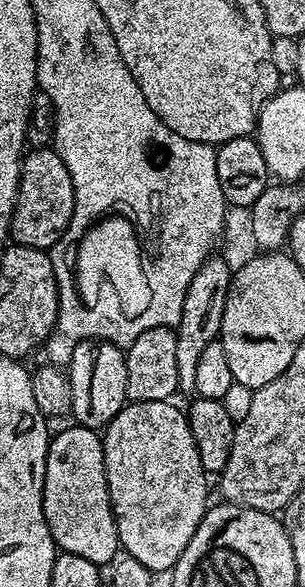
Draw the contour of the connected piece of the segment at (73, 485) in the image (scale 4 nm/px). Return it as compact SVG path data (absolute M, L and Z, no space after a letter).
M72 425L66 431L52 436L47 449L47 473L43 485L43 513L51 529L51 537L64 553L75 553L75 557L87 557L87 561L107 565L118 551L117 526L105 472L105 444L94 428Z

